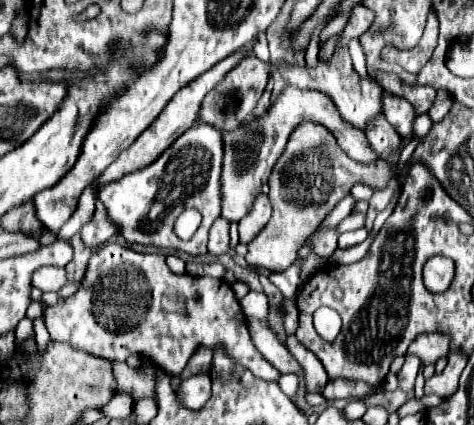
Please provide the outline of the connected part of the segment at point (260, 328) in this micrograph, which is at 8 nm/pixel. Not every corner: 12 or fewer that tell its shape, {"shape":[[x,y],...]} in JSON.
{"shape":[[260,320],[248,330],[262,354],[280,370],[302,378],[302,368]]}

